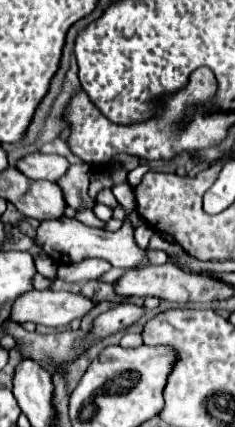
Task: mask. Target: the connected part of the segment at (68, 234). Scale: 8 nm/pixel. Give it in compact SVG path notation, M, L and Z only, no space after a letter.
M127 183L118 184L112 187L112 193L116 197L118 203L125 209L124 227L118 231L100 231L94 227L88 227L76 219L56 219L56 221L42 221L36 229L36 237L34 243L38 247L42 247L58 265L70 265L70 263L80 263L88 257L100 257L106 259L112 267L134 267L134 265L148 265L148 257L144 253L144 249L140 249L134 241L134 231L128 223L128 213L134 208L134 195L132 187Z

